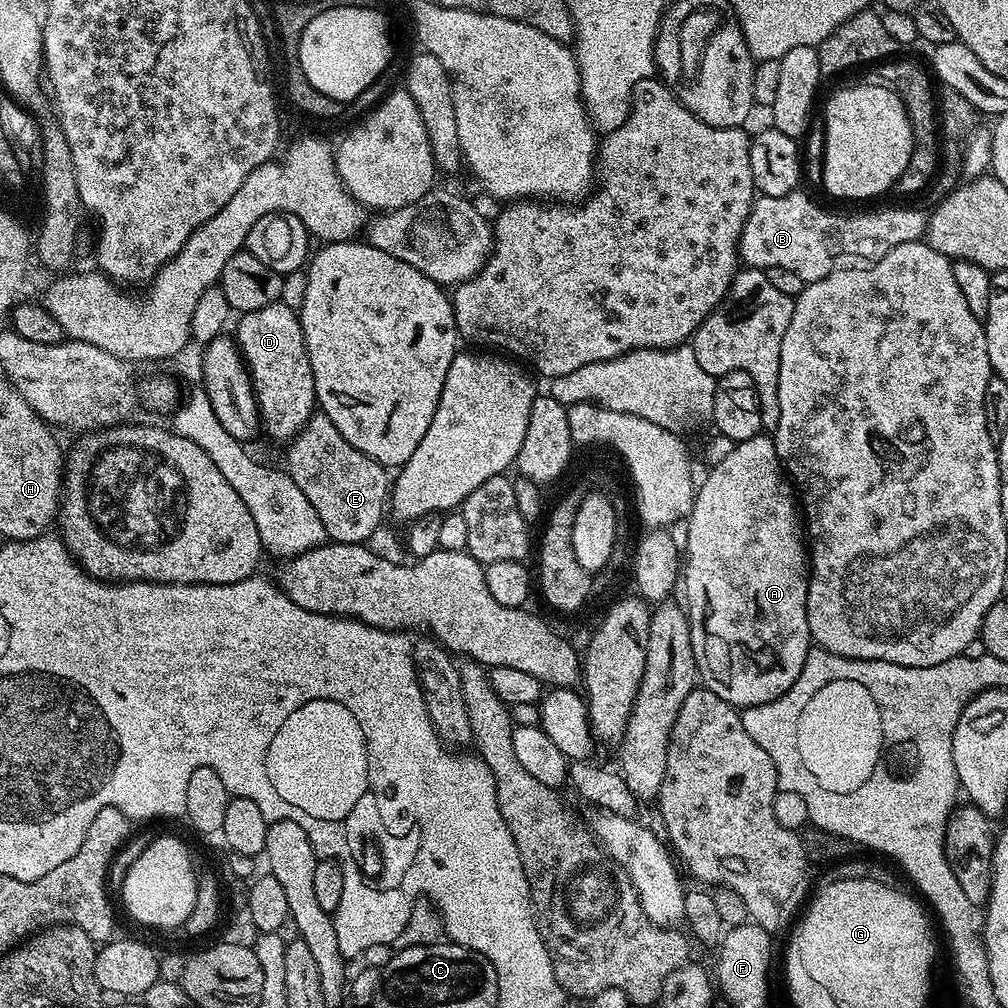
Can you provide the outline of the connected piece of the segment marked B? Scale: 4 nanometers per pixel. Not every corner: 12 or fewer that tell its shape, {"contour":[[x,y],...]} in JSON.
{"contour":[[797,190],[760,196],[740,235],[747,267],[811,282],[919,240],[928,216],[843,216]]}

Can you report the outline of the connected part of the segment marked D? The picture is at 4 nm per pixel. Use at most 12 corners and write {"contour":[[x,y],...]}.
{"contour":[[297,309],[243,313],[234,339],[263,431],[291,441],[318,408]]}

